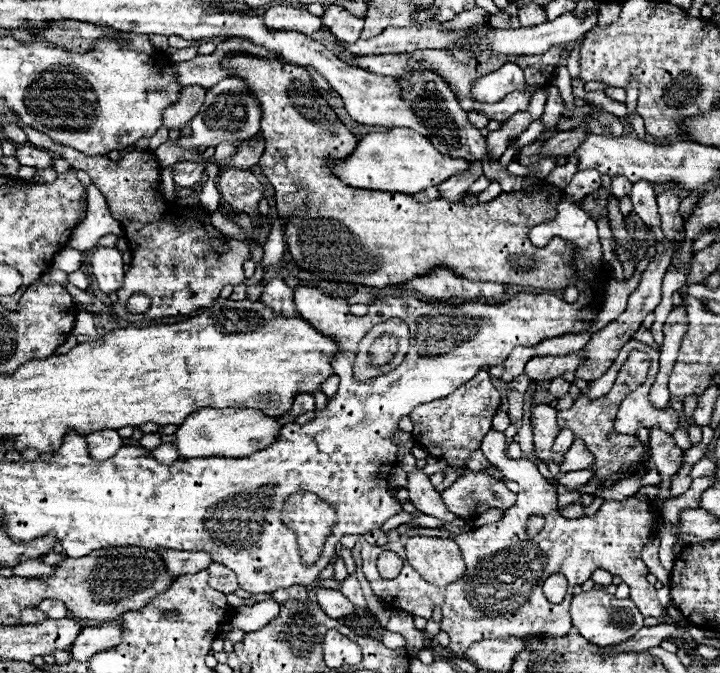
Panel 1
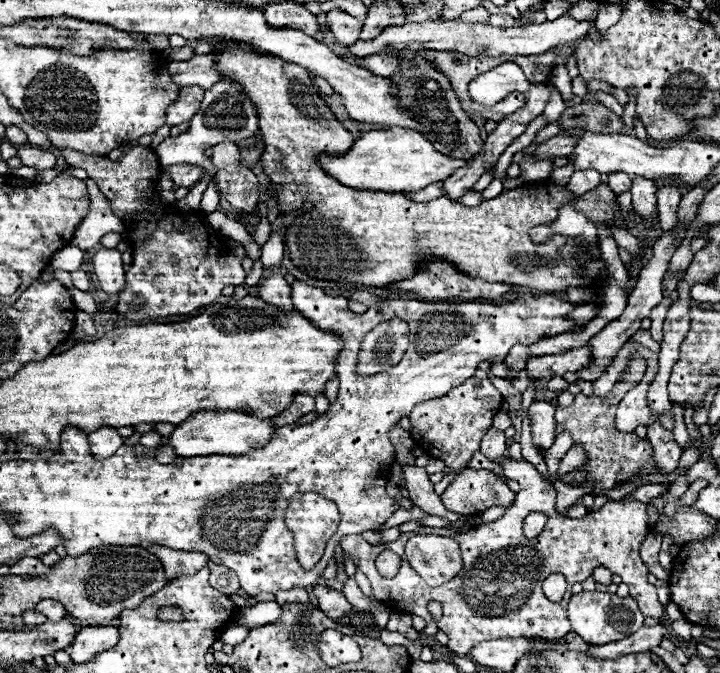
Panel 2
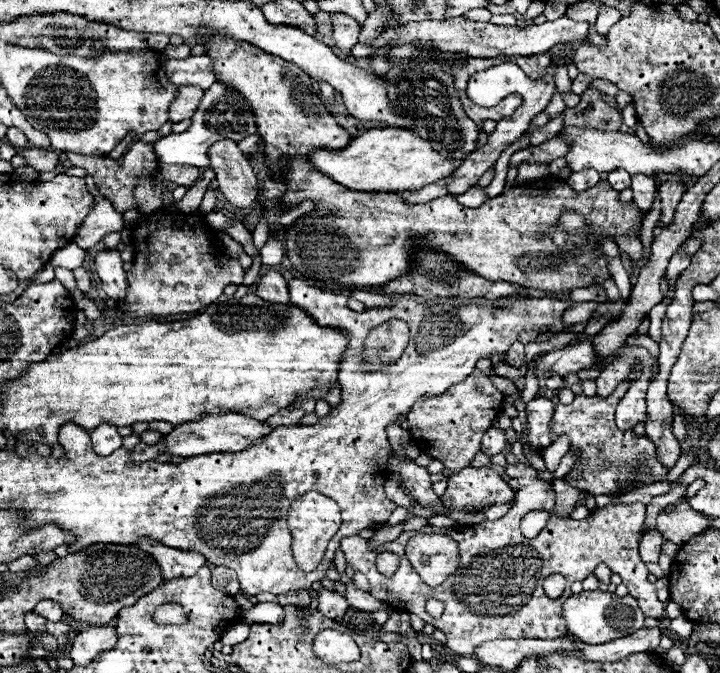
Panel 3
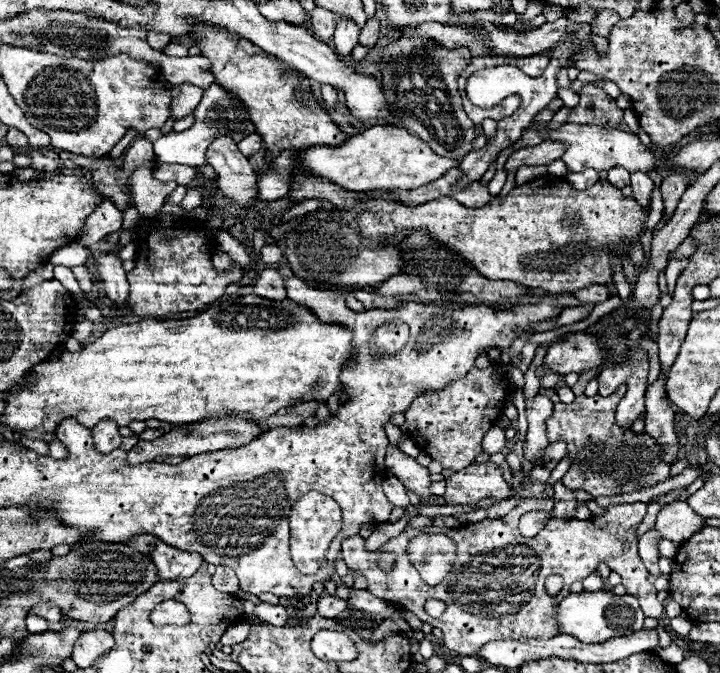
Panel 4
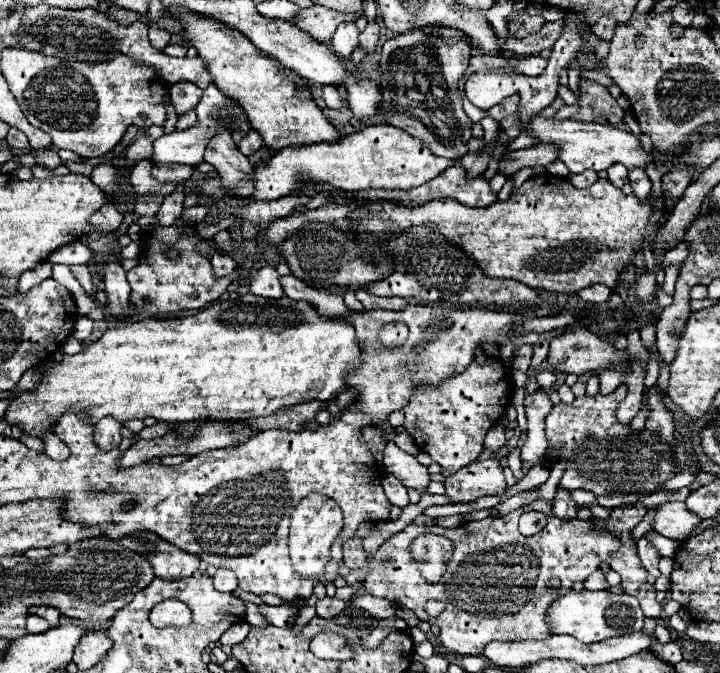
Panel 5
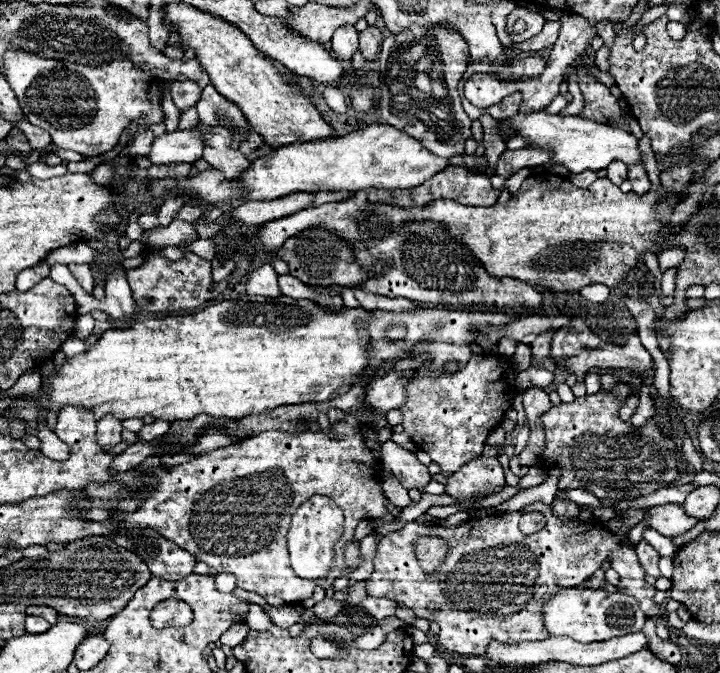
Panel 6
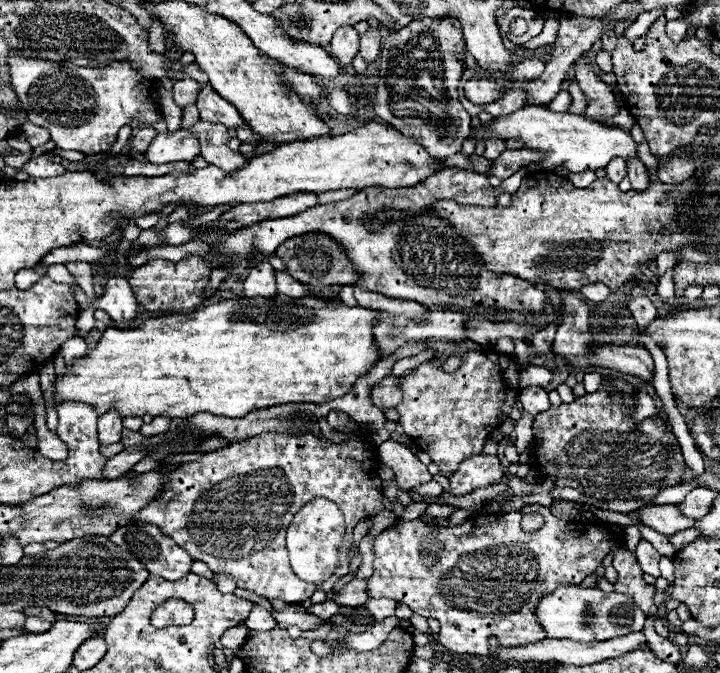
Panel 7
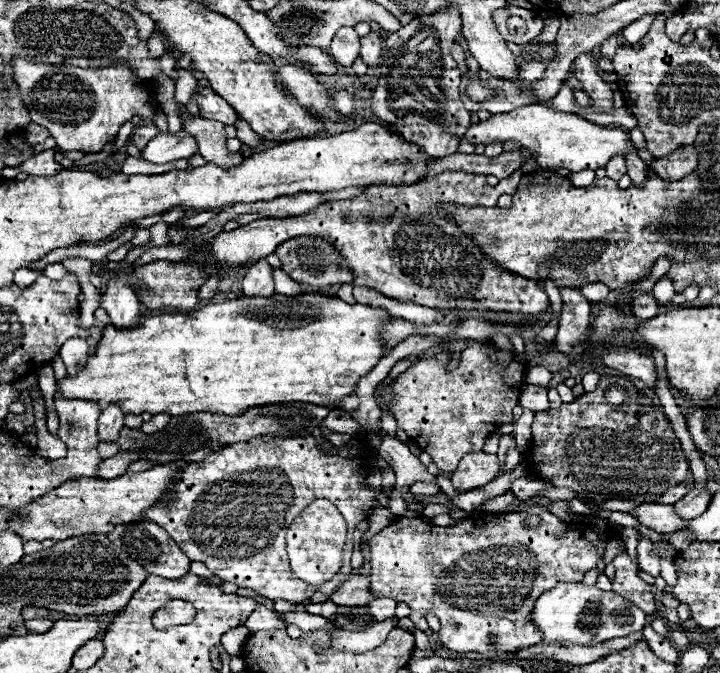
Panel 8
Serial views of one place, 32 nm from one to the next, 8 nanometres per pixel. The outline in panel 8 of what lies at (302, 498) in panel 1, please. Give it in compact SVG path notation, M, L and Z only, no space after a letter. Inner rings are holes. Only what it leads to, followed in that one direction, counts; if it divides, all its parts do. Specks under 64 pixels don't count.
M324 498L314 500L308 504L290 524L286 532L286 544L288 544L288 556L290 556L290 566L294 574L308 582L308 584L324 584L332 580L332 576L340 570L342 566L342 546L344 546L344 536L346 536L346 522L338 508Z

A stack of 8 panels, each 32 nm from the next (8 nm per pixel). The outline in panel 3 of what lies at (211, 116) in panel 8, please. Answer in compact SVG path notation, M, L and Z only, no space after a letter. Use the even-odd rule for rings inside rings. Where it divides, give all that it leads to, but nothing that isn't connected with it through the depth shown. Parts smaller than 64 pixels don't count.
M216 82L216 84L212 84L212 88L208 88L204 92L202 102L200 102L196 114L192 116L192 126L182 134L170 134L170 136L158 140L158 144L154 144L154 152L156 152L156 158L160 164L188 164L188 166L208 168L210 164L206 160L206 150L214 142L224 140L224 138L240 142L246 136L252 136L256 132L258 132L256 118L254 118L250 104L242 98L240 92L236 92L228 84Z

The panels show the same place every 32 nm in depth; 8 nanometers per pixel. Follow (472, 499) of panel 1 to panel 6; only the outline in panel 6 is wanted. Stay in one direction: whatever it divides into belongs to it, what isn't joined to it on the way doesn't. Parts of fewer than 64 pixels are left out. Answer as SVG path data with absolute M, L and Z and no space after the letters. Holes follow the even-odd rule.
M474 458L448 476L446 494L456 500L470 500L482 492L502 492L504 486L504 468L498 458Z

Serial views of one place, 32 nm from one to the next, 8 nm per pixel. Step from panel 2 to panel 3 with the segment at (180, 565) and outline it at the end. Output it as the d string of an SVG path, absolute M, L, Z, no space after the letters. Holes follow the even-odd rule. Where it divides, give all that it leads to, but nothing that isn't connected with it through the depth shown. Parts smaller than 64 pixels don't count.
M140 540L136 546L156 558L166 580L194 576L206 564L206 558L200 552L180 552L176 548L156 544L154 540Z

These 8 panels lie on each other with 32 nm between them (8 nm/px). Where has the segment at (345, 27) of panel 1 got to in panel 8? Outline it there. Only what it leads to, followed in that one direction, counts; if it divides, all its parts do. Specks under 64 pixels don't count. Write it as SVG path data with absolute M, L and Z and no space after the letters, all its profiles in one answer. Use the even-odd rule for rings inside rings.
M340 28L330 44L330 56L342 66L350 68L360 56L360 36L354 28Z

